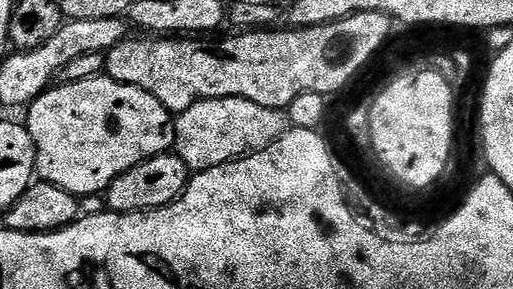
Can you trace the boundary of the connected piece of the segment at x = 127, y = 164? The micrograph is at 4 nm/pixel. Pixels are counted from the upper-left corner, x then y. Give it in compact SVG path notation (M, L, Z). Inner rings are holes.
M96 77L52 86L26 108L25 126L33 137L35 170L44 183L52 183L77 197L106 192L107 186L121 173L144 163L154 155L165 155L175 142L173 115L149 93L133 85L118 83L106 77Z

